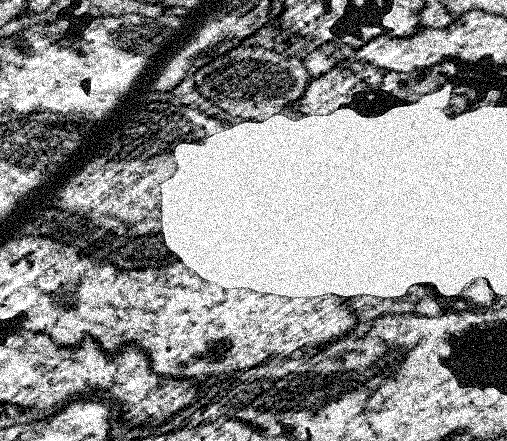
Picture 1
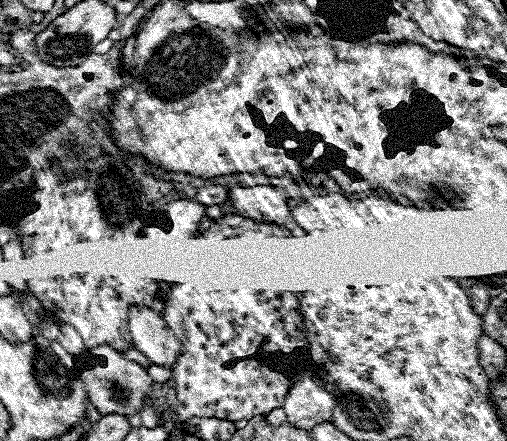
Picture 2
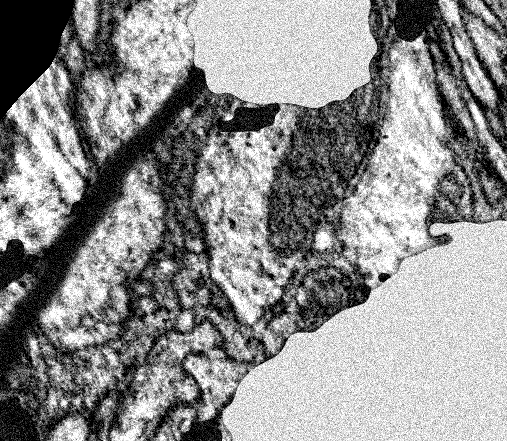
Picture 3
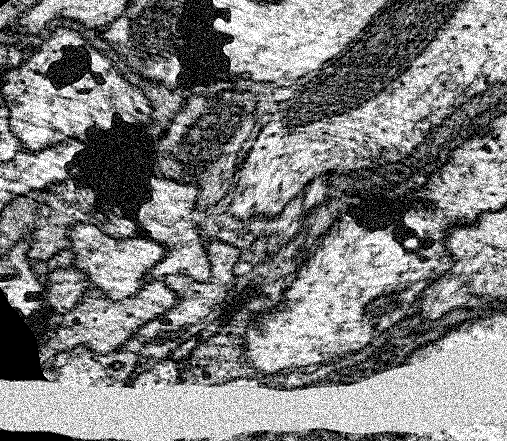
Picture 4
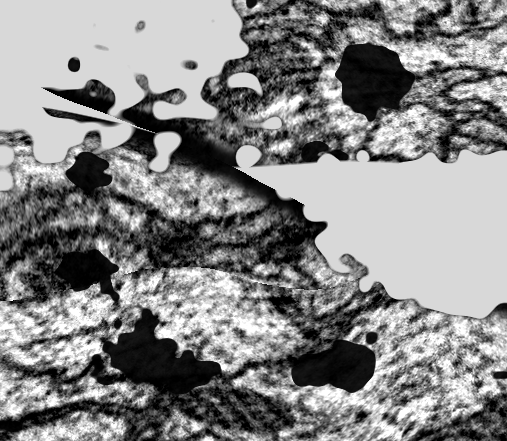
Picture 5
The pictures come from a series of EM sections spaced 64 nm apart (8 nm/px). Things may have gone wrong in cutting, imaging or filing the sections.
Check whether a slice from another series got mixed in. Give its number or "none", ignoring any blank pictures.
2

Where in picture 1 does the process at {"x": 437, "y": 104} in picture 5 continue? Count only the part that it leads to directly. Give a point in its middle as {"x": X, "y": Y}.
{"x": 420, "y": 89}

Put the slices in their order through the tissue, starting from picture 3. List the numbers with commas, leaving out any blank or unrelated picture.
3, 4, 1, 5

